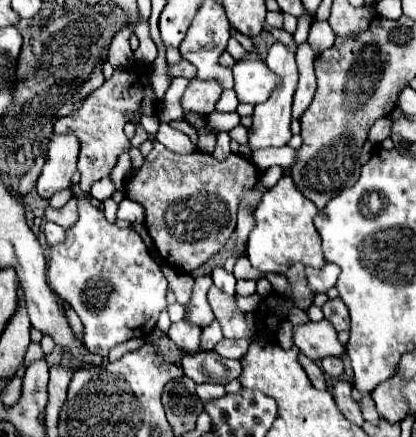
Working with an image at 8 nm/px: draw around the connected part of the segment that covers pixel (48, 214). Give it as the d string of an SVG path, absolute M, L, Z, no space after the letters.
M71 198L67 202L67 206L63 206L61 210L55 210L51 206L45 208L45 220L49 222L55 222L63 228L69 228L73 226L73 220L77 220L77 198Z

